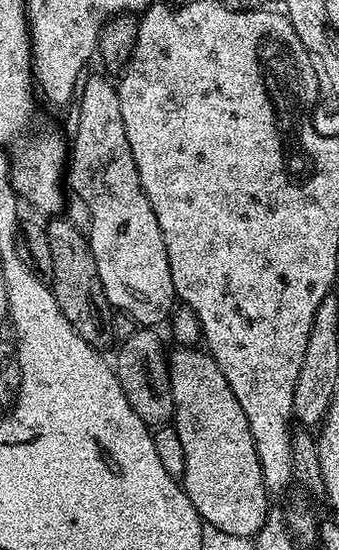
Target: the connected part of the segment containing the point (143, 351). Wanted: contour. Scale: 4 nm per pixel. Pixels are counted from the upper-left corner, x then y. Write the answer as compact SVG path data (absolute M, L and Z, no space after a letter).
M152 327L137 328L136 333L130 335L119 346L120 354L114 360L114 372L130 407L149 427L167 426L174 417L174 399L172 398L172 388L170 387L170 375L168 374L168 353L164 349L164 341L159 337L157 330Z

